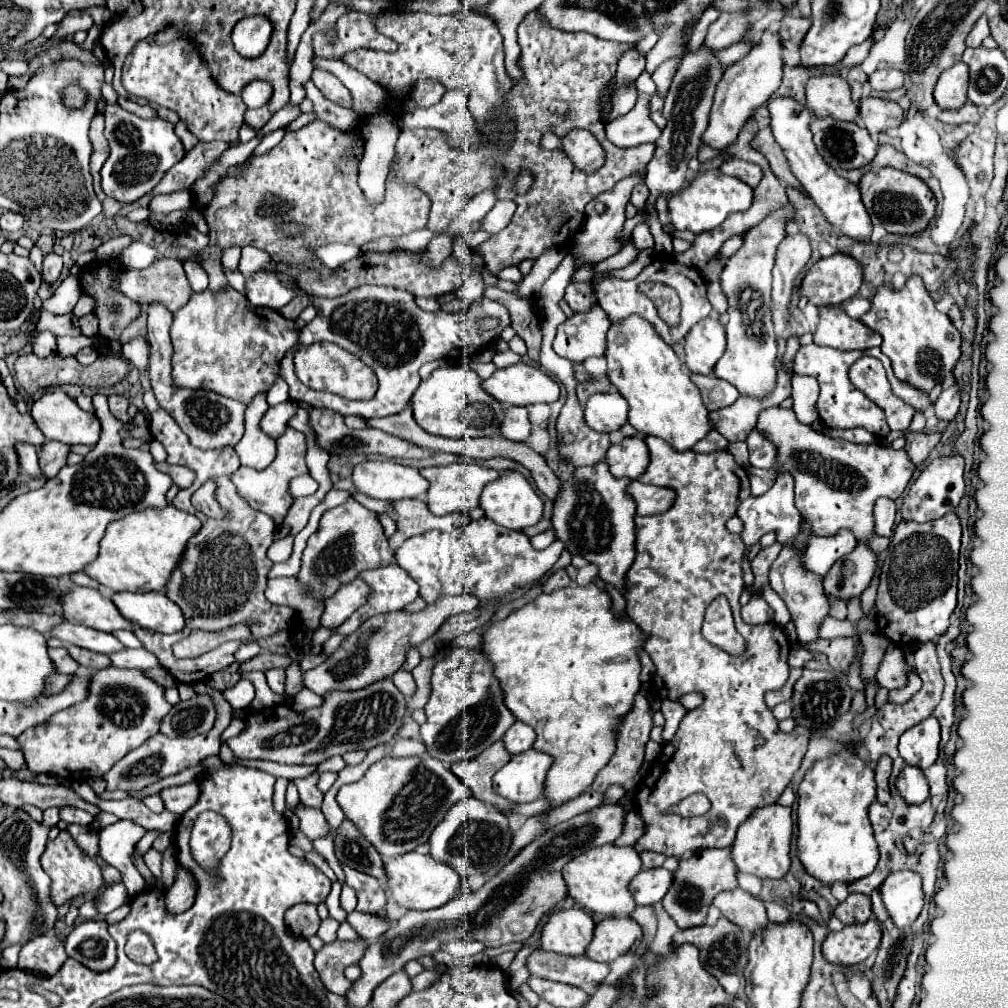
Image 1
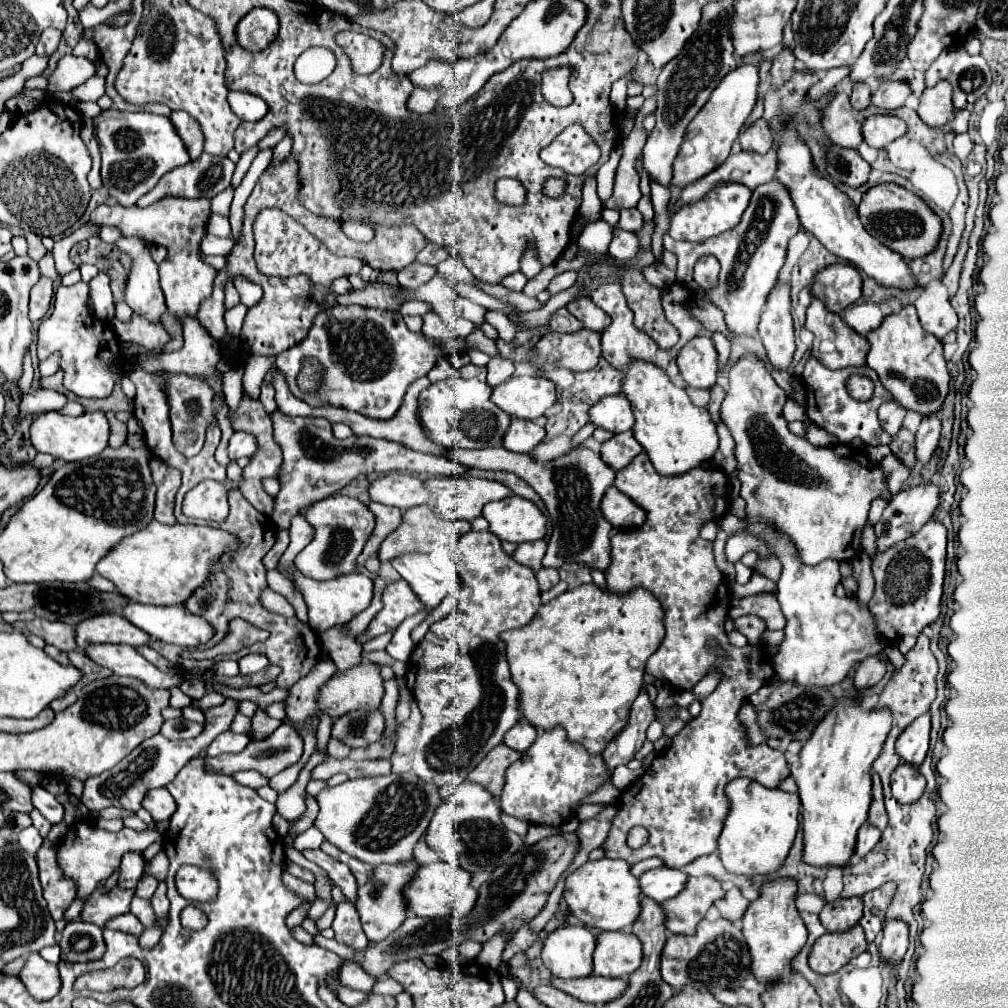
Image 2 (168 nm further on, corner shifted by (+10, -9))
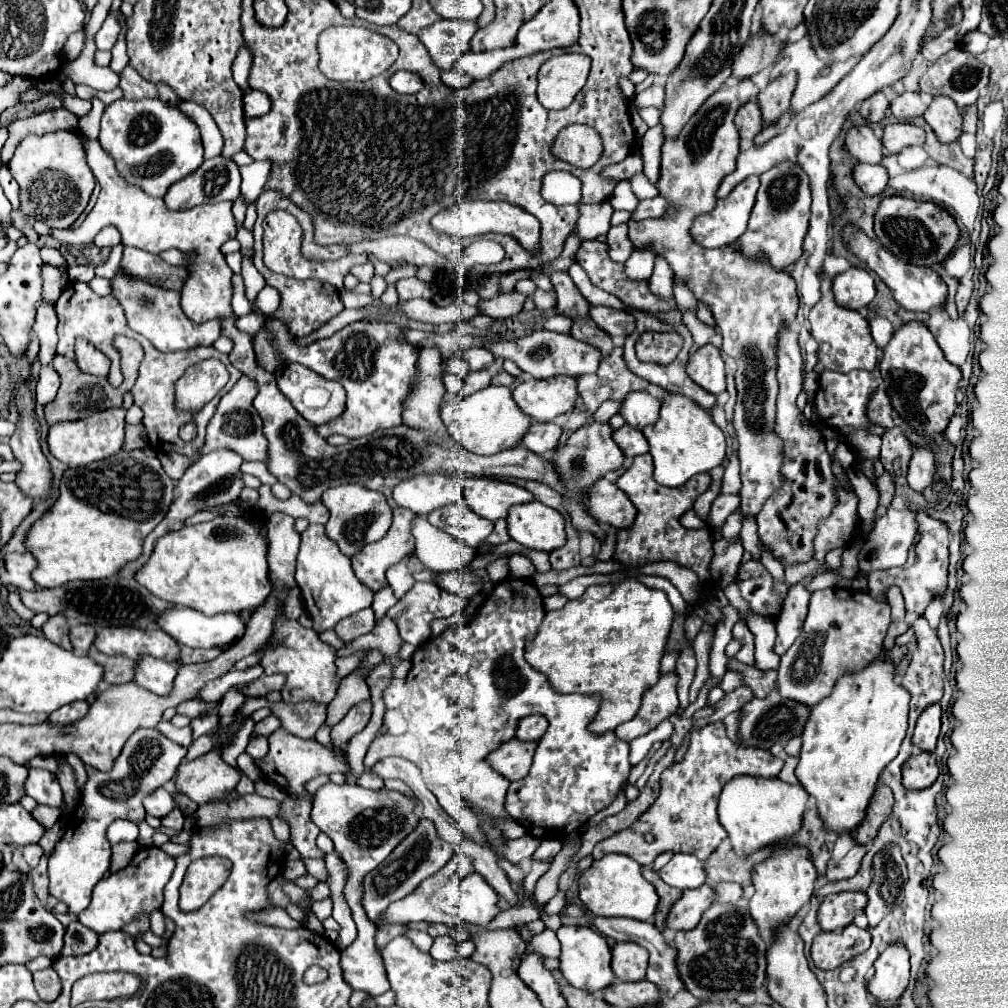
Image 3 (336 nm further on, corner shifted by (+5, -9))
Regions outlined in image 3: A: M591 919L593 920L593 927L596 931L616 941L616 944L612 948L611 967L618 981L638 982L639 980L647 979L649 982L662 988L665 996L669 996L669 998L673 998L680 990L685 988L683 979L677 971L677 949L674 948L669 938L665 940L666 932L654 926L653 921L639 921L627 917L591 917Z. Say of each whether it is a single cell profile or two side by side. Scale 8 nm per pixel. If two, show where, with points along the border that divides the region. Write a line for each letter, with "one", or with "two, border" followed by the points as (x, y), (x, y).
A: two, border (616, 942), (634, 941), (648, 953), (645, 971), (646, 978)

